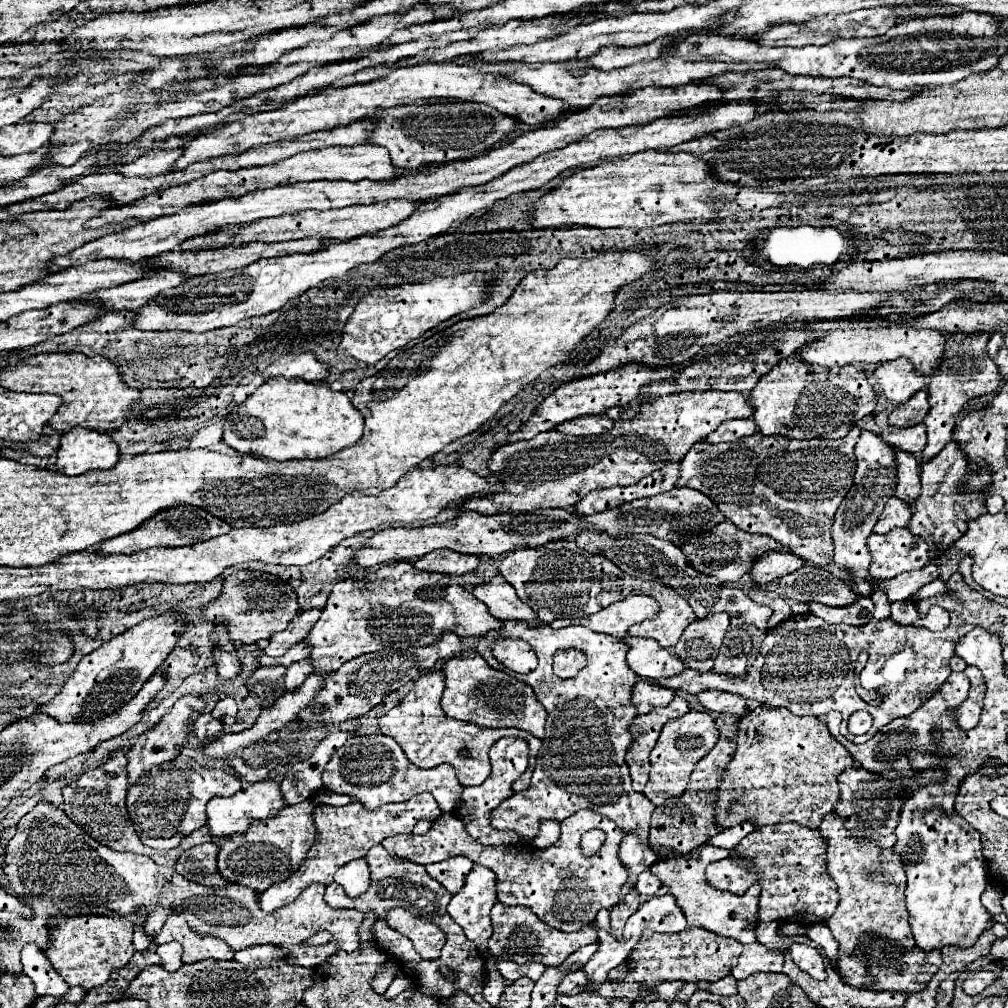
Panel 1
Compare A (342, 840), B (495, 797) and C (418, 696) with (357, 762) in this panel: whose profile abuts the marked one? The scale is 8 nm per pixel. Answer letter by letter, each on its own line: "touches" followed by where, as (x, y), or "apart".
A: touches (401, 801)
B: touches (457, 799)
C: touches (418, 765)

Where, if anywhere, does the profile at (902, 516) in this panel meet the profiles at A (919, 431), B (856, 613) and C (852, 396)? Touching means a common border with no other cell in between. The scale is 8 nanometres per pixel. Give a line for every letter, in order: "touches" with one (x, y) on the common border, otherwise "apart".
A: apart
B: apart
C: apart

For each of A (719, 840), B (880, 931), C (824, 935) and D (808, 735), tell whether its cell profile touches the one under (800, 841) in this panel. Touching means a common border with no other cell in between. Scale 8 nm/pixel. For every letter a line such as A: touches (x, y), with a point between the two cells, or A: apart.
A: touches (742, 839)
B: touches (829, 874)
C: touches (815, 923)
D: touches (789, 821)

